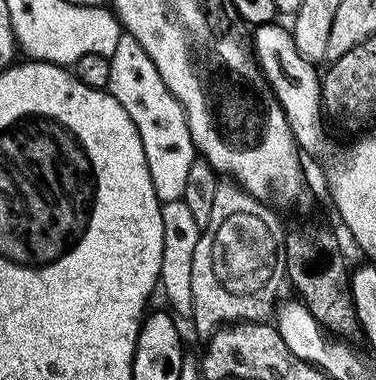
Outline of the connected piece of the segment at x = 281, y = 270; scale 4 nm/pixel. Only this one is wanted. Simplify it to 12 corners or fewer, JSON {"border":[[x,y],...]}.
{"border":[[231,179],[193,261],[204,339],[267,322],[286,228]]}

